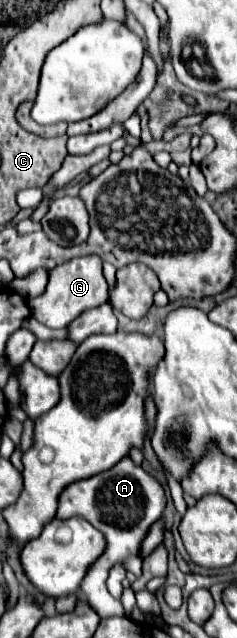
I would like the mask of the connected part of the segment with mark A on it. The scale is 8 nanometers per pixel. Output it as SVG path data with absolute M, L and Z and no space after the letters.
M130 458L120 460L114 468L108 472L102 472L98 476L72 482L68 488L62 490L58 500L58 518L70 518L70 516L82 516L86 518L94 528L98 528L108 542L106 552L102 558L88 570L80 592L84 598L94 606L100 618L110 616L124 616L124 608L120 600L110 595L106 587L108 570L116 562L126 562L126 568L136 576L142 575L142 560L136 556L142 538L146 536L148 528L162 516L166 506L166 494L164 488L154 480L150 474L146 474L140 466L136 466Z

